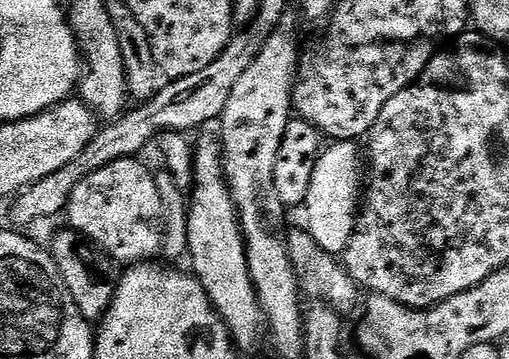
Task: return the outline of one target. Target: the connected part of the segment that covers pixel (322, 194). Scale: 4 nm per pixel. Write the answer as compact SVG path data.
M337 141L329 144L316 161L314 179L310 179L310 191L303 204L303 208L308 209L306 232L312 236L314 243L318 243L318 247L322 247L322 251L343 255L348 249L348 240L356 232L356 219L361 204L361 146L354 141Z

